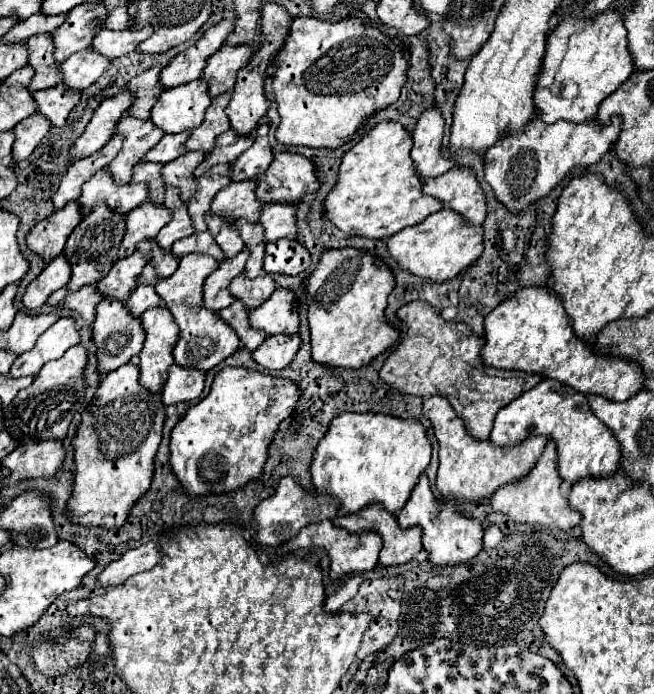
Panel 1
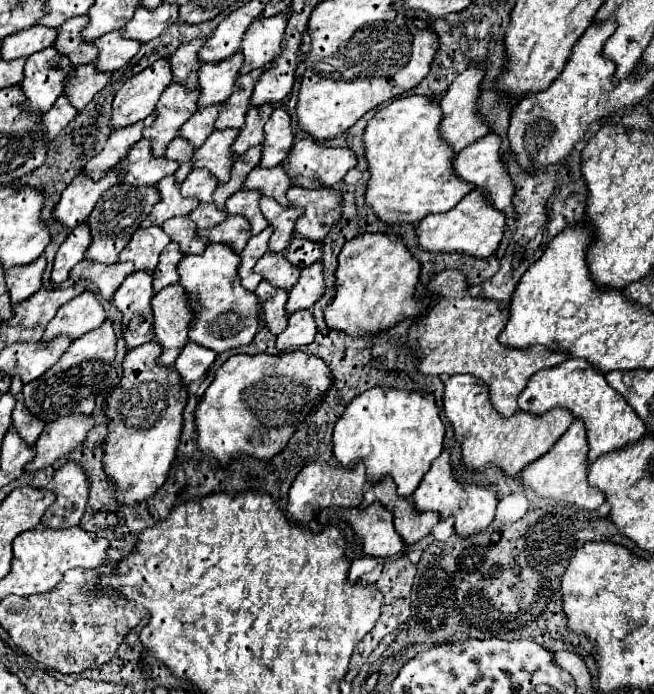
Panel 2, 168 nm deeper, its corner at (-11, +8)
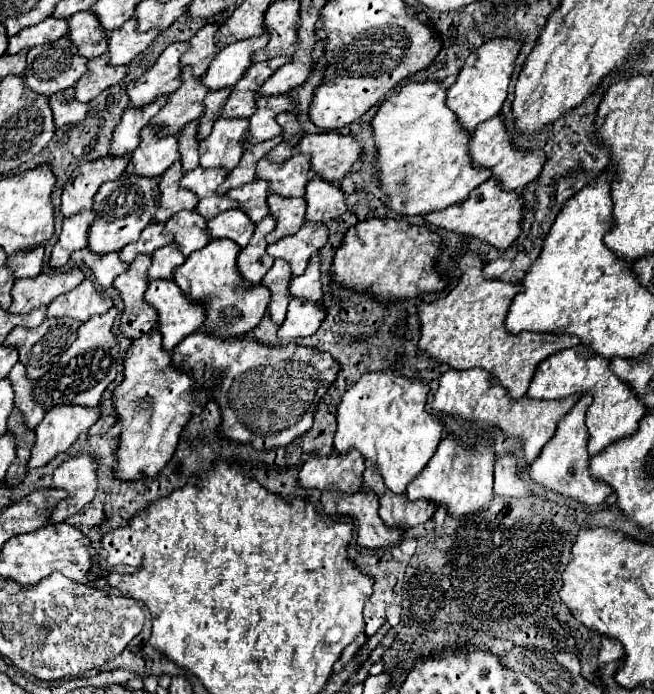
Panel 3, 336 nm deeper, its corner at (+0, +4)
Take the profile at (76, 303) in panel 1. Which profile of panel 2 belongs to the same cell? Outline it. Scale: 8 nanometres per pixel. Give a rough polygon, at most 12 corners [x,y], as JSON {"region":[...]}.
{"region":[[91,263],[81,277],[93,283],[103,299],[133,273],[129,263]]}

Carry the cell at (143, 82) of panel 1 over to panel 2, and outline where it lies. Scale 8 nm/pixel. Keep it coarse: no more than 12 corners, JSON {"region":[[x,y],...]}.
{"region":[[205,39],[183,43],[171,57],[173,83],[197,87],[197,51]]}

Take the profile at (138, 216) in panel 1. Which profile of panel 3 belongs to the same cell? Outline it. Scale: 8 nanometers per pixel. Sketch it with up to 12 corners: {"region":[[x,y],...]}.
{"region":[[180,161],[160,177],[154,223],[196,209],[196,195],[180,185]]}

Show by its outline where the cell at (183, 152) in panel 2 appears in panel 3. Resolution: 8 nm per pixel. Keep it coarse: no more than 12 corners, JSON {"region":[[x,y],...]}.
{"region":[[188,123],[180,133],[180,161],[184,171],[200,163],[196,125]]}

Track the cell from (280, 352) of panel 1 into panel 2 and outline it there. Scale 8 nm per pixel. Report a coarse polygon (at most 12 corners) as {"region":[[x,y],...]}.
{"region":[[309,309],[289,317],[289,325],[277,335],[281,353],[313,343],[315,319]]}

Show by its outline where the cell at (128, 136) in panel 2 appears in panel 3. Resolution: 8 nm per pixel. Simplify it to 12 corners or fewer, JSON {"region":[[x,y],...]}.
{"region":[[158,97],[144,109],[128,107],[114,131],[110,155],[132,153],[140,131],[168,103]]}

